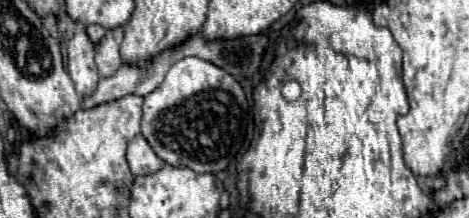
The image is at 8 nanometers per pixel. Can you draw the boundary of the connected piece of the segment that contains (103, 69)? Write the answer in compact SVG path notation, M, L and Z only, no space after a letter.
M115 27L105 33L105 37L95 47L95 63L99 67L99 77L111 77L119 65L123 65L119 55L119 45L123 41L123 29Z

